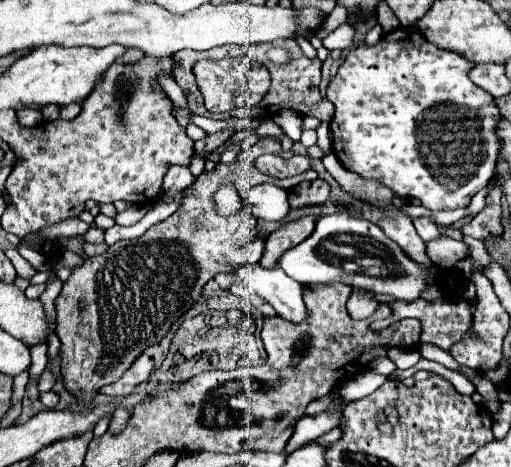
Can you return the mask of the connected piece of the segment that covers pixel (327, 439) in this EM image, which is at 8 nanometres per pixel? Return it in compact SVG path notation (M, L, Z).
M331 428L329 432L321 434L319 438L311 440L311 442L317 442L317 444L323 444L323 446L331 446L333 442L337 442L337 438L341 438L341 430L339 430L339 428Z

